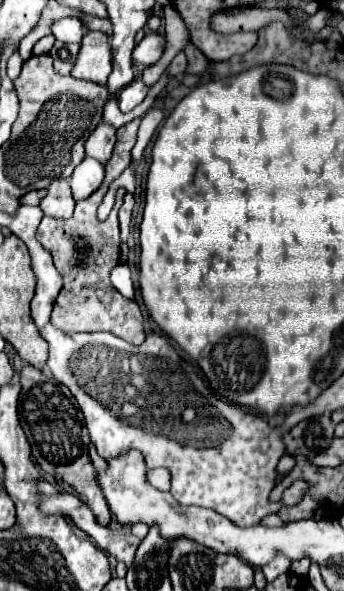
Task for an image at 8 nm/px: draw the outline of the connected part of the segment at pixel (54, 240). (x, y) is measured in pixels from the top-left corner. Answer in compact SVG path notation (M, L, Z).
M137 117L131 123L117 129L117 145L113 149L111 159L105 165L107 175L105 175L103 185L91 197L77 201L75 213L69 219L43 217L43 221L37 229L39 243L53 255L53 263L63 277L63 289L55 301L55 307L51 313L51 323L63 331L111 331L117 337L121 337L133 345L141 345L145 341L141 311L139 311L137 303L121 299L109 281L109 273L119 263L119 253L121 253L117 211L123 205L123 195L126 194L126 191L123 191L123 188L117 189L117 201L115 201L115 207L107 221L97 219L97 207L103 201L109 185L131 163L131 149L137 141L139 123L141 123L141 119Z

